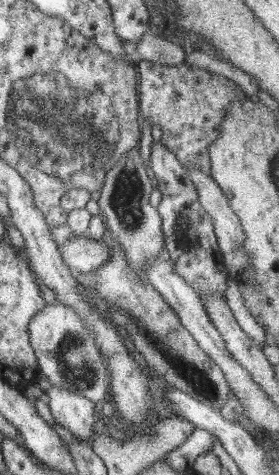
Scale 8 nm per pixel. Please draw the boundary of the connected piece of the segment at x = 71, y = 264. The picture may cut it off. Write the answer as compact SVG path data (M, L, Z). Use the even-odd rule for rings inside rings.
M75 233L68 242L58 246L60 256L72 276L76 279L78 273L95 274L110 257L110 251L105 241L93 240L90 236L80 236Z

